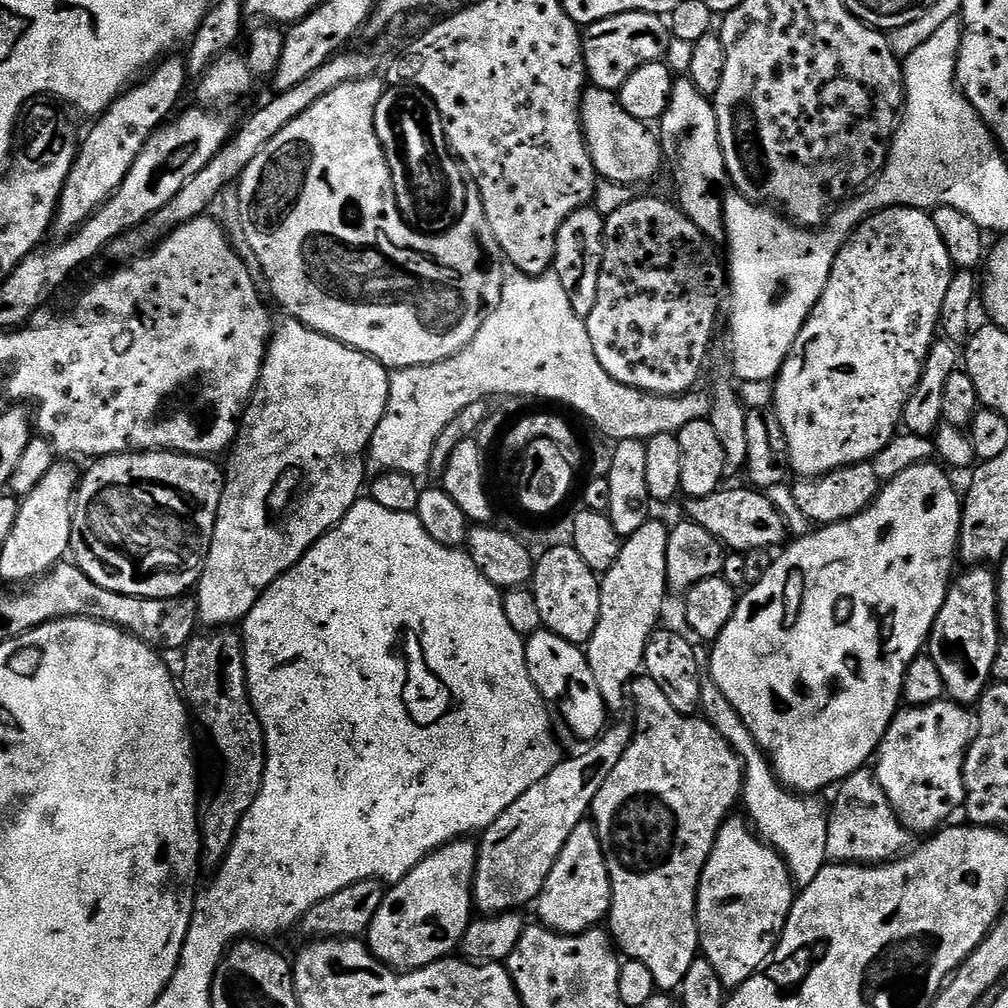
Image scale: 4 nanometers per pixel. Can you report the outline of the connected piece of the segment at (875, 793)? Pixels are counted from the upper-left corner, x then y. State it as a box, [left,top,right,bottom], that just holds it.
[826,770,909,866]

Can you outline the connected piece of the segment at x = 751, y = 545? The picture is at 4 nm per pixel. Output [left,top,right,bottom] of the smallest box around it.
[686,486,789,554]

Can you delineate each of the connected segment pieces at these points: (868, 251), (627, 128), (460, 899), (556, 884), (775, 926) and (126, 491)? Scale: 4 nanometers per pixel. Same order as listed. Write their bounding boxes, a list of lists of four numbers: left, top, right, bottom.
[[771,208,954,478],[580,87,662,184],[366,839,477,970],[534,822,612,936],[696,819,793,989],[71,452,225,598]]

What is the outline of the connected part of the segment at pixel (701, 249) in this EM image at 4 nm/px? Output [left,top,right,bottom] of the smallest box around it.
[586,196,726,396]

